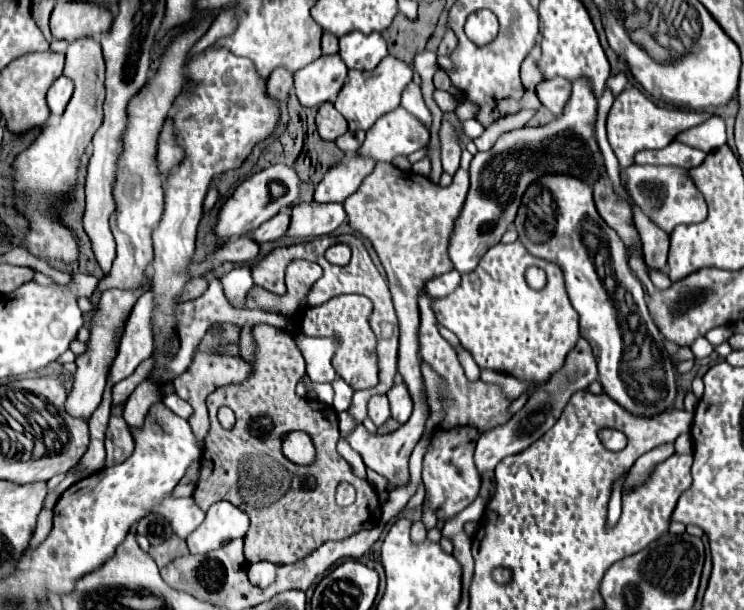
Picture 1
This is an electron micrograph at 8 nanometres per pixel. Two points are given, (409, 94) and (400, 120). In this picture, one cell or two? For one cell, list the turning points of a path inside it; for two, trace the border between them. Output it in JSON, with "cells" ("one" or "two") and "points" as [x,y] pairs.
{"cells":"two","points":[[401,106],[406,111],[409,111],[409,114],[417,117],[422,122],[422,125],[429,128]]}

